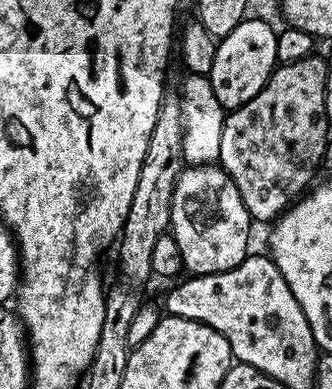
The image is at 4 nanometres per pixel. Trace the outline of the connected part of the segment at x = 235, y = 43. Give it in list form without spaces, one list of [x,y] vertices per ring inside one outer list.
[[[245,18],[227,36],[216,43],[216,53],[209,75],[213,91],[226,110],[245,106],[269,82],[271,73],[279,64],[277,58],[277,32],[263,20]]]

